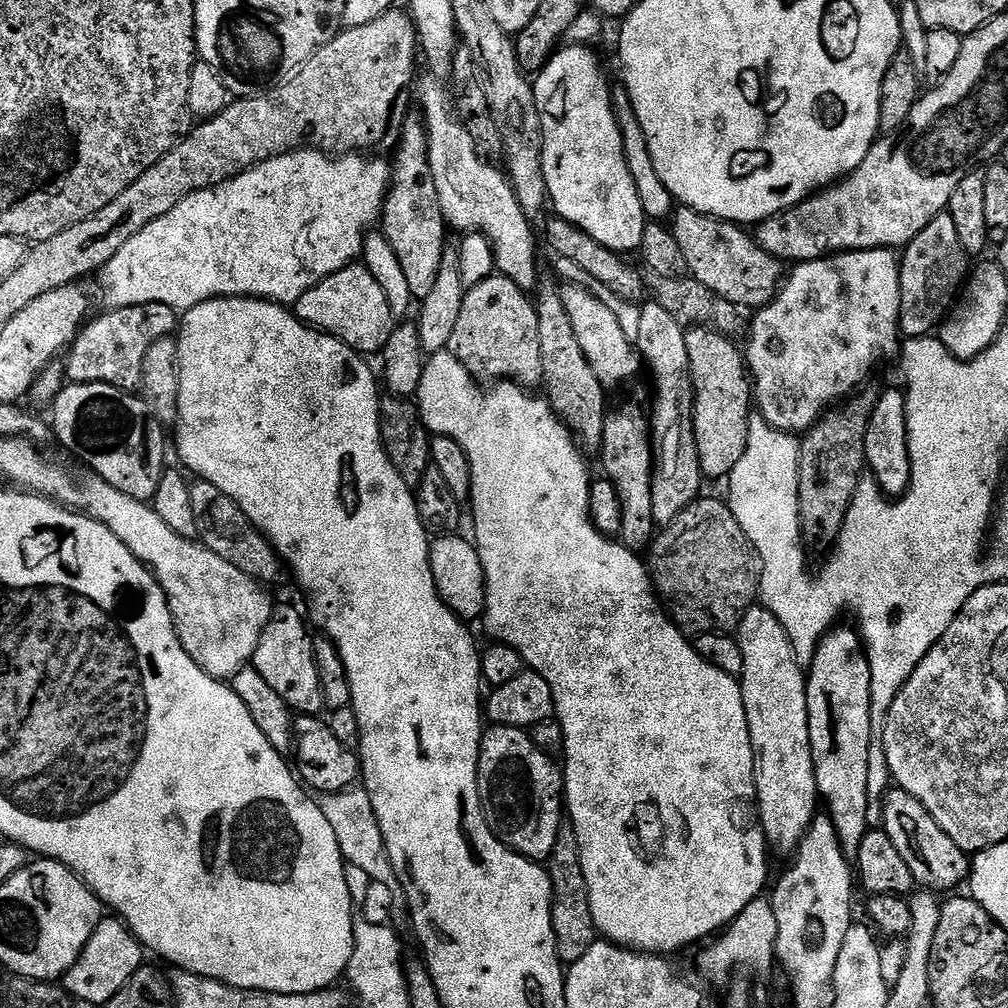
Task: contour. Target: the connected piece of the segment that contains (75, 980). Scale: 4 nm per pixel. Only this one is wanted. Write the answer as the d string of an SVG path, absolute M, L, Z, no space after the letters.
M119 918L101 919L100 925L94 930L90 942L82 950L78 962L70 966L70 970L62 978L64 989L73 1001L84 1004L103 1006L134 978L134 974L145 963L146 949L139 938L129 930L127 924Z

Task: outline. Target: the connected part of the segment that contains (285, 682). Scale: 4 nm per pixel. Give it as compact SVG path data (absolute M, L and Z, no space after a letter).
M277 603L273 607L270 622L266 622L262 638L258 638L258 646L254 650L250 664L258 670L258 674L262 674L262 679L270 685L270 690L274 690L274 694L279 694L282 702L286 702L286 706L291 708L293 713L320 716L325 711L325 706L318 678L318 666L314 662L313 633L308 632L309 621L301 609L300 612L288 604Z

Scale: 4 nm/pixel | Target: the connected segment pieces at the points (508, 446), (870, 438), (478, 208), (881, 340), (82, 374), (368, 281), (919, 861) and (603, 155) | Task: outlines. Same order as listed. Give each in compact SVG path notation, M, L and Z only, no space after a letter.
M447 350L434 352L431 353L430 359L425 363L422 382L420 383L420 389L415 394L415 399L418 401L420 418L424 421L424 426L428 429L429 433L435 434L436 436L449 436L450 438L454 438L454 442L458 442L458 446L462 446L462 450L470 462L470 474L473 478L470 505L472 504L472 520L476 523L474 543L484 563L484 585L488 591L486 594L486 606L484 607L482 624L488 627L488 632L492 635L491 639L493 641L508 644L514 650L518 650L518 654L524 659L525 665L533 672L540 672L542 678L546 678L546 682L550 682L550 690L554 694L554 706L556 707L555 719L560 721L560 725L564 731L564 750L562 753L562 775L564 778L563 799L566 801L567 815L569 817L572 815L572 817L570 817L570 823L578 838L580 861L582 862L582 870L586 874L586 886L590 894L590 910L594 914L596 931L605 941L619 944L621 948L631 948L634 952L646 952L649 954L672 954L668 952L676 952L679 948L686 947L687 944L698 943L699 940L705 939L704 941L707 941L709 938L715 937L721 930L727 928L734 918L738 918L738 914L742 914L742 910L746 910L746 906L750 906L750 902L757 900L761 893L763 893L760 891L763 890L764 883L768 880L768 852L770 853L770 848L764 838L764 827L760 825L760 814L758 805L755 801L756 779L754 778L754 750L750 742L750 730L746 722L746 706L742 702L742 690L740 689L739 679L730 674L722 674L722 670L710 666L710 662L706 662L696 653L693 641L668 619L652 587L652 578L646 567L645 561L641 559L637 553L625 548L623 543L602 535L601 532L592 525L588 464L583 460L585 457L582 455L582 449L576 437L569 432L567 424L552 411L547 399L540 397L539 400L536 394L511 382L497 383L495 386L489 387L492 388L489 392L483 392L479 387L483 388L478 383L476 377L471 376L466 370L466 366L462 366L462 362L458 362L458 358L454 358L452 352Z
M884 388L866 426L866 468L884 495L899 498L912 484L912 460L908 457L908 397L896 388Z
M427 79L418 84L419 111L426 121L430 174L434 178L434 190L438 190L438 206L442 206L445 225L449 229L457 228L460 234L481 232L492 241L496 272L510 278L522 289L535 289L538 284L536 240L528 226L529 216L522 210L505 173L472 148L470 134L454 111L449 89L445 85L443 88L439 79Z
M869 248L866 252L841 252L835 256L825 256L823 260L805 260L797 263L792 273L779 285L776 297L769 304L751 317L750 327L746 332L746 363L754 389L754 404L759 415L770 426L780 432L803 434L833 406L849 399L865 383L864 380L872 372L872 367L887 356L897 355L902 344L900 330L900 261L895 251L886 248Z
M150 302L129 308L113 308L105 313L97 320L89 319L67 349L67 379L73 384L109 384L124 392L135 393L140 388L146 350L150 350L154 342L177 331L177 309L162 306L162 302Z
M360 262L338 270L338 274L330 274L306 290L306 294L296 300L294 311L300 323L326 332L329 336L337 336L343 344L350 345L361 354L383 353L394 327L390 302L386 302L382 286L374 282L374 274L370 274L370 270L366 270Z
M893 787L884 798L882 805L884 819L882 830L894 842L898 854L910 866L910 874L917 885L931 890L937 894L944 894L947 888L956 888L967 881L970 871L969 853L963 852L956 843L934 822L932 815L906 790Z
M564 46L559 49L549 59L548 63L540 69L534 80L536 89L536 105L538 106L538 114L540 115L540 129L542 130L542 174L546 178L546 186L548 187L548 199L550 208L553 208L555 215L559 219L570 222L576 228L581 228L586 234L590 234L590 238L594 238L594 242L598 242L602 246L606 246L611 252L619 252L621 254L635 253L642 242L642 234L646 217L642 210L642 202L638 199L638 190L634 187L634 178L630 178L630 166L626 162L626 154L622 150L622 130L616 121L614 114L614 106L612 105L612 88L608 80L604 77L604 68L600 65L598 57L592 53L593 49L588 46Z

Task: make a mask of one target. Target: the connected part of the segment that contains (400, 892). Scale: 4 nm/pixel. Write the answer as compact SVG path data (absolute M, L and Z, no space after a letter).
M353 786L341 792L327 793L319 801L322 814L330 821L334 835L338 837L340 853L348 864L359 866L366 874L370 874L372 882L383 882L394 897L393 917L408 916L408 899L404 893L402 882L386 854L386 842L382 838L382 830L378 826L378 818L374 814L374 806L370 803L370 794L362 786Z

